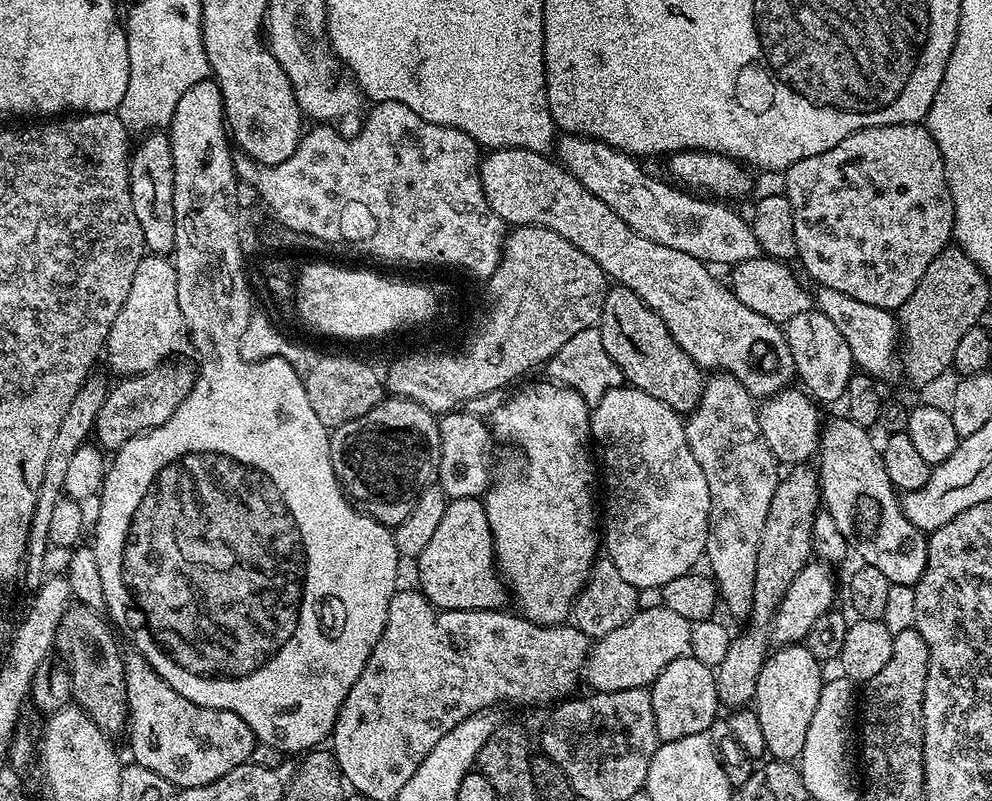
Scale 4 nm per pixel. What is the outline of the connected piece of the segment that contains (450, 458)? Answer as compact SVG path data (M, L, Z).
M453 410L443 413L438 420L438 438L440 439L440 457L435 483L446 493L449 500L458 498L480 498L488 491L493 479L492 444L494 437L491 427L484 424L479 415L467 410Z

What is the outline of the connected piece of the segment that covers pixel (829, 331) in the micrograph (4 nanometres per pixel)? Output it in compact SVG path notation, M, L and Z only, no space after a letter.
M813 310L790 318L784 328L784 336L788 339L796 376L801 380L804 392L821 405L832 404L835 400L843 401L847 393L847 384L854 373L854 365L850 346L846 338L842 338L838 326L834 326L834 322L826 318L826 314Z

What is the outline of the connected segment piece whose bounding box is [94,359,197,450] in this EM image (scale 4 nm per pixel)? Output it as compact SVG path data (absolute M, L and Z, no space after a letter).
M173 359L171 362L159 364L149 372L139 372L136 376L125 376L113 383L108 389L106 402L102 402L102 410L98 410L94 440L105 450L121 448L130 438L143 432L154 430L178 410L178 406L190 394L196 381L197 369L192 368L184 360Z

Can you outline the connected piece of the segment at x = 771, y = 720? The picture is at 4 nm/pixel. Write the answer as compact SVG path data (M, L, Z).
M803 643L777 647L765 660L758 674L754 707L766 737L766 753L771 759L792 762L802 754L806 730L814 718L820 691L826 683L820 668L821 661L816 660Z

